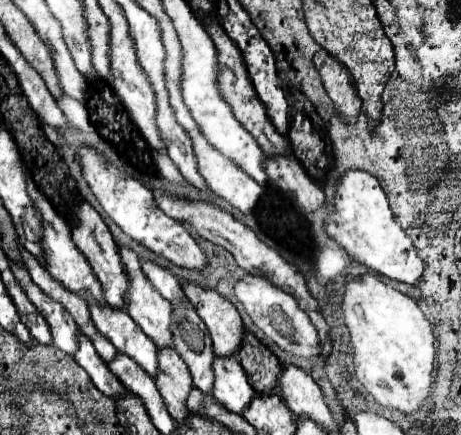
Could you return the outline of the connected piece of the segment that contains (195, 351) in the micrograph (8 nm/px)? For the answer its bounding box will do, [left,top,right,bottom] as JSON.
[173,301,215,393]

